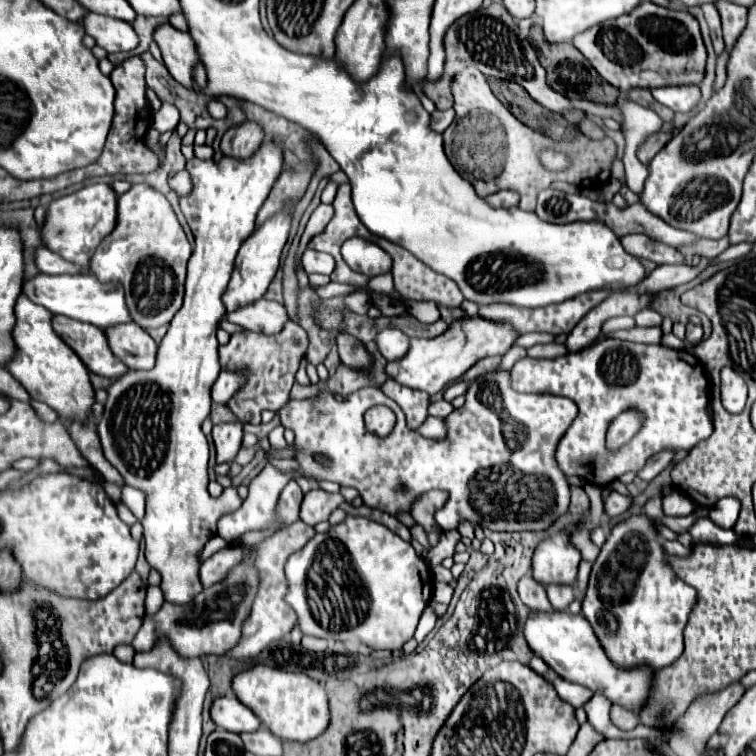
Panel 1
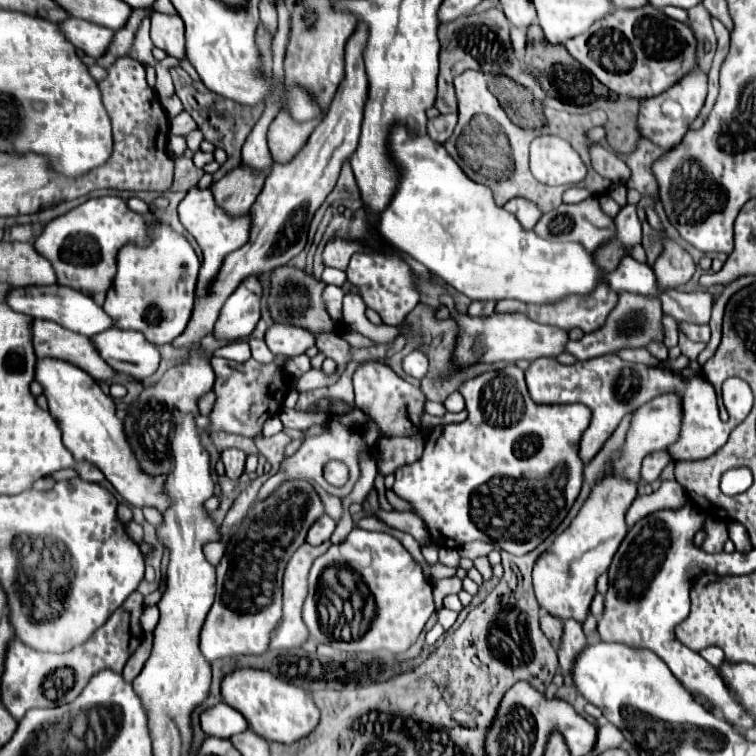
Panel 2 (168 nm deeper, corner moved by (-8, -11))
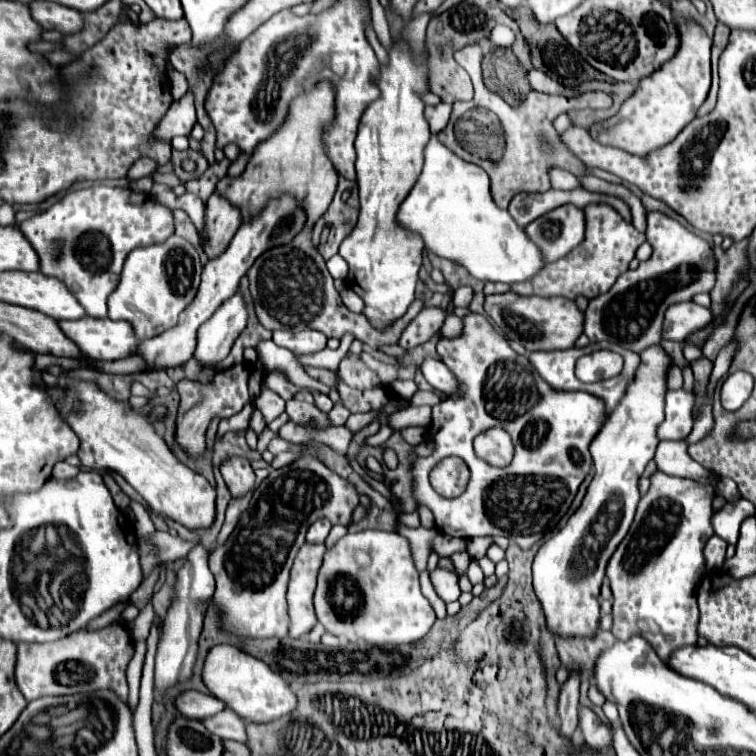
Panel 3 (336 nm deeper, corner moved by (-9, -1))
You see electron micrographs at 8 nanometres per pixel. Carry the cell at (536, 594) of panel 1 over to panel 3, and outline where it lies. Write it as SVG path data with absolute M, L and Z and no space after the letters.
M597 631L595 637L561 637L555 635L555 647L559 651L561 663L569 669L571 665L581 665L591 673L595 657L607 647L613 645L615 637L611 631Z

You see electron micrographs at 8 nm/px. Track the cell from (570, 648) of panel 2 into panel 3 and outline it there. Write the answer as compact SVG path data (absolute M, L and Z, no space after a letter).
M571 669L567 681L561 685L561 693L559 693L559 719L561 719L561 729L559 733L567 739L573 737L575 729L577 729L577 707L579 707L579 679L581 679L581 671L579 669Z

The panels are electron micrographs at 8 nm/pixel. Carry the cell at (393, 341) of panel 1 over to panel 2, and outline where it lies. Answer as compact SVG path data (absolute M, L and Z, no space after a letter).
M412 351L404 359L404 371L416 379L424 379L428 373L428 357L422 351Z

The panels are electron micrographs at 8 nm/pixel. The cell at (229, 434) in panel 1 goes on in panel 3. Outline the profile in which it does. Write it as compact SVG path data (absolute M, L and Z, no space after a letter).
M233 455L221 463L221 475L233 497L241 497L255 487L255 473L245 457Z

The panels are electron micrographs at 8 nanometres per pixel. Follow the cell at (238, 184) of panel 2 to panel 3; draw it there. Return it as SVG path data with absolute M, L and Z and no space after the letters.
M213 191L213 195L207 199L207 241L211 241L211 245L203 243L209 259L215 257L215 253L219 253L219 249L223 249L227 241L231 241L235 229L239 229L241 223L241 209L231 205L217 191Z

